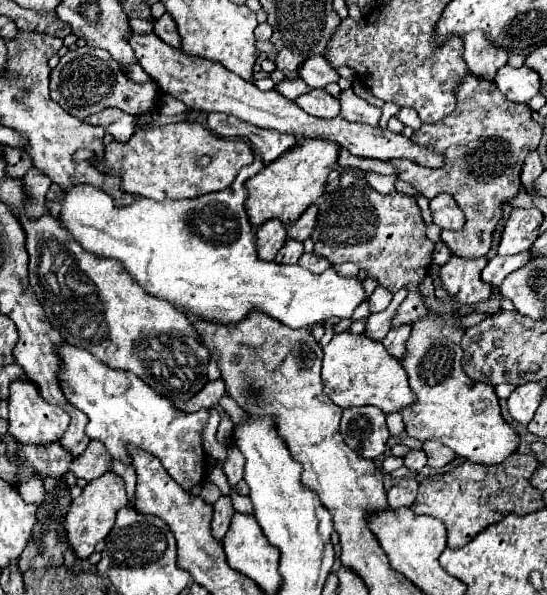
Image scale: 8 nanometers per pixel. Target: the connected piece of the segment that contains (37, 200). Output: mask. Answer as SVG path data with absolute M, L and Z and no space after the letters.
M32 166L24 174L24 188L32 196L32 208L28 208L28 214L32 218L38 218L44 212L46 192L48 192L50 184L52 184L52 180L48 176L44 176L44 172L40 172L36 166Z

